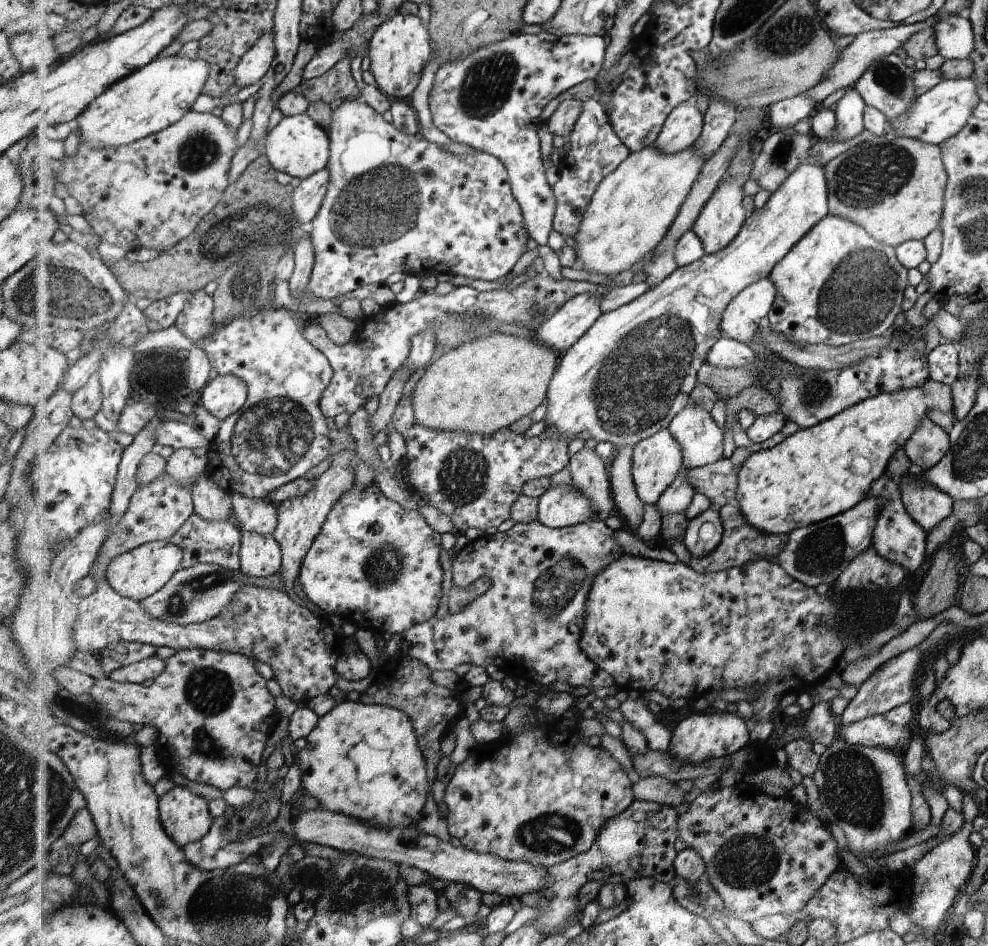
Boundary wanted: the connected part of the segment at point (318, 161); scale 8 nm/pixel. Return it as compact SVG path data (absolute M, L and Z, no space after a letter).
M307 114L284 116L283 120L270 130L265 140L265 155L277 171L289 173L302 180L328 166L330 136L327 130Z

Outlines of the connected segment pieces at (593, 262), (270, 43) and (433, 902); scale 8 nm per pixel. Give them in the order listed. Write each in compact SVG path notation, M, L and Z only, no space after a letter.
M655 146L632 152L619 167L600 183L587 212L580 231L576 234L576 267L592 273L614 277L628 271L653 253L668 235L669 229L680 215L681 207L693 192L700 172L707 159L694 146L680 153L664 153Z
M265 33L244 54L235 70L236 85L239 88L253 86L263 80L276 60L276 42L274 33Z
M421 885L409 888L409 900L412 904L411 919L417 921L424 929L435 922L439 916L437 908L437 898L442 892L433 889L431 885Z

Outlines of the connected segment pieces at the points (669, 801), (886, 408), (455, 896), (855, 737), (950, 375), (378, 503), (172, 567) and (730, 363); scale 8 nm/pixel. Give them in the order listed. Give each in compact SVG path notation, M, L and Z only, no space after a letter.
M659 775L640 779L634 784L634 788L635 796L640 801L651 801L674 807L686 802L686 792L683 788Z
M913 387L869 397L829 420L806 429L800 428L778 445L748 455L738 468L735 504L755 528L768 535L789 535L797 529L833 518L867 498L872 484L887 470L888 460L911 438L917 423L926 416L924 392L919 387Z
M451 883L443 893L449 900L449 905L464 918L467 927L474 928L477 914L481 910L482 892L463 883Z
M871 715L854 723L841 722L841 736L849 744L903 751L910 739L911 727L887 722L882 715Z
M941 341L935 348L925 352L924 361L928 368L928 378L949 386L958 373L958 346Z
M374 482L368 483L366 488L362 490L354 486L347 492L344 492L343 496L337 500L334 507L328 512L328 518L322 526L322 531L316 536L302 564L299 582L306 596L326 614L338 614L345 621L358 625L360 628L365 628L373 632L374 635L379 635L383 632L402 635L406 630L411 629L413 625L435 617L439 606L441 606L441 598L443 598L443 576L445 574L443 574L443 566L441 566L441 544L439 542L441 542L441 534L430 524L427 524L425 517L419 510L410 511L404 509L400 503L389 500Z
M151 541L124 552L111 561L107 566L106 575L115 592L121 593L121 596L142 601L165 587L173 575L183 568L183 557L182 548L171 541Z
M723 336L709 351L705 363L720 369L737 366L746 367L751 362L757 362L756 357L749 345Z

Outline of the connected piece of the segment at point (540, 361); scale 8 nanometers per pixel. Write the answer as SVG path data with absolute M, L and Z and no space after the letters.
M500 332L465 343L433 360L412 388L412 407L416 421L437 432L495 435L497 431L530 415L548 398L550 384L558 369L558 356L561 354L535 342L534 338L517 338Z

